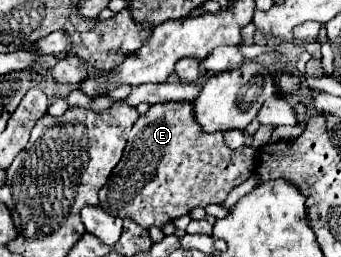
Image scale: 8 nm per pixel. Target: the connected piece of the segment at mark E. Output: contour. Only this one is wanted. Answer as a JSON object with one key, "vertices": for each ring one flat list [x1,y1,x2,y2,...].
{"vertices":[[192,102,154,104,132,126,128,144,124,148,124,156,110,174,110,180,100,190,100,208,110,216,130,218,146,230,150,226,162,228,166,222,190,214,194,206,206,208,208,204,222,204,234,186,242,184,254,174,254,168,256,168,256,150,250,146,230,150,224,144,222,132,214,134,202,132,198,128,198,122,194,120]]}

